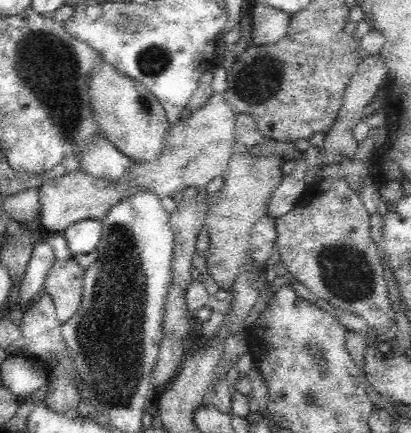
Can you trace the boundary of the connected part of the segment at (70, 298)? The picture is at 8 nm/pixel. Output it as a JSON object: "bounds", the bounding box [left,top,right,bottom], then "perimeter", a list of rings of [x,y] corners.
{"bounds":[43,259,84,323],"perimeter":[[[74,259],[53,262],[43,288],[54,302],[57,318],[65,323],[79,310],[84,293],[84,270]]]}

